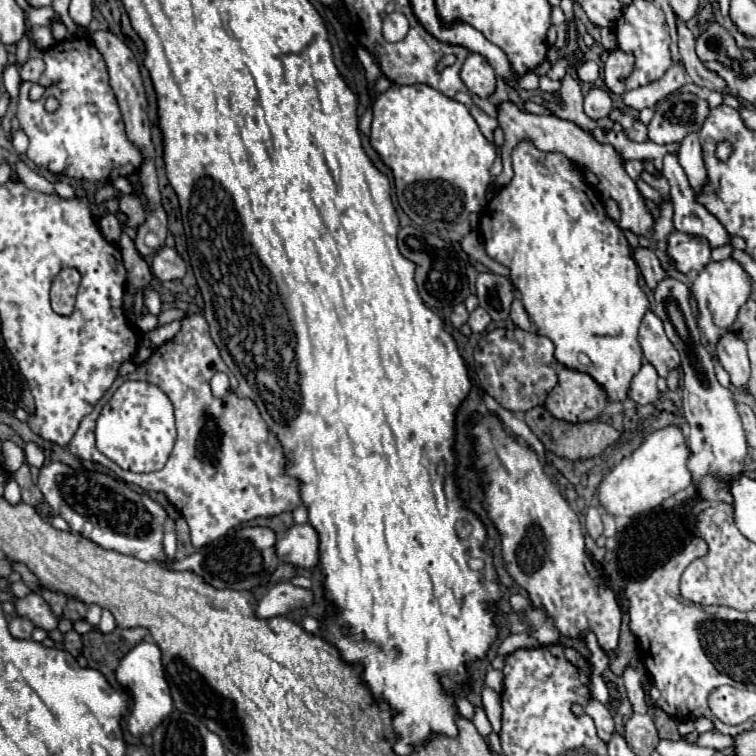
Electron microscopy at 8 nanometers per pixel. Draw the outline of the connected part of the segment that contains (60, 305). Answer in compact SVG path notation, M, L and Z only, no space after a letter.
M62 269L50 289L50 305L58 315L70 315L76 301L76 291L80 283L80 273L76 269Z

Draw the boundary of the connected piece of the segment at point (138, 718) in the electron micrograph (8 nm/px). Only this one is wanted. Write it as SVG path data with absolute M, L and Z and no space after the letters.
M142 641L130 653L124 655L124 659L120 661L120 665L116 669L118 683L132 695L132 711L128 715L128 731L136 737L142 737L142 735L148 735L150 731L154 731L160 725L160 721L164 721L164 717L168 717L168 713L172 711L172 697L170 697L168 683L164 679L160 655L162 653L156 643Z

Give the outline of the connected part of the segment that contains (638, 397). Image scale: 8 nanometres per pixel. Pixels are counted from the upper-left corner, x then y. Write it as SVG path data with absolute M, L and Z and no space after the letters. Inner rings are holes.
M644 361L640 371L634 375L632 383L630 383L630 391L628 391L628 397L634 399L638 405L644 405L644 403L654 403L658 399L658 387L656 387L656 379L658 379L658 373L656 369Z

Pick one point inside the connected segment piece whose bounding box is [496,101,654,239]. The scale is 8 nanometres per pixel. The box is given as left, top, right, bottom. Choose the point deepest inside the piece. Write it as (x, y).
(549, 133)

